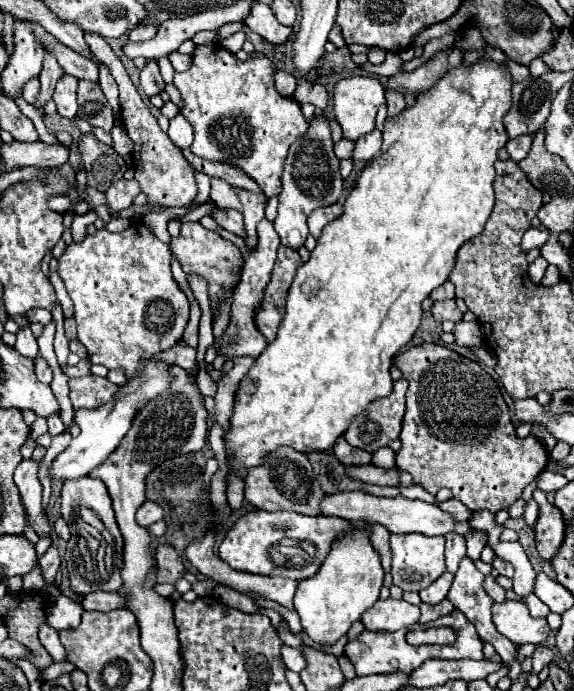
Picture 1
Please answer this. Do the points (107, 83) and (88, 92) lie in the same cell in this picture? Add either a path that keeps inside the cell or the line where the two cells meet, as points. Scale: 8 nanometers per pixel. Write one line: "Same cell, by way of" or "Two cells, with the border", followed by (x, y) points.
Two cells, with the border (97, 82), (104, 92), (108, 103), (112, 106), (114, 117), (117, 120)

